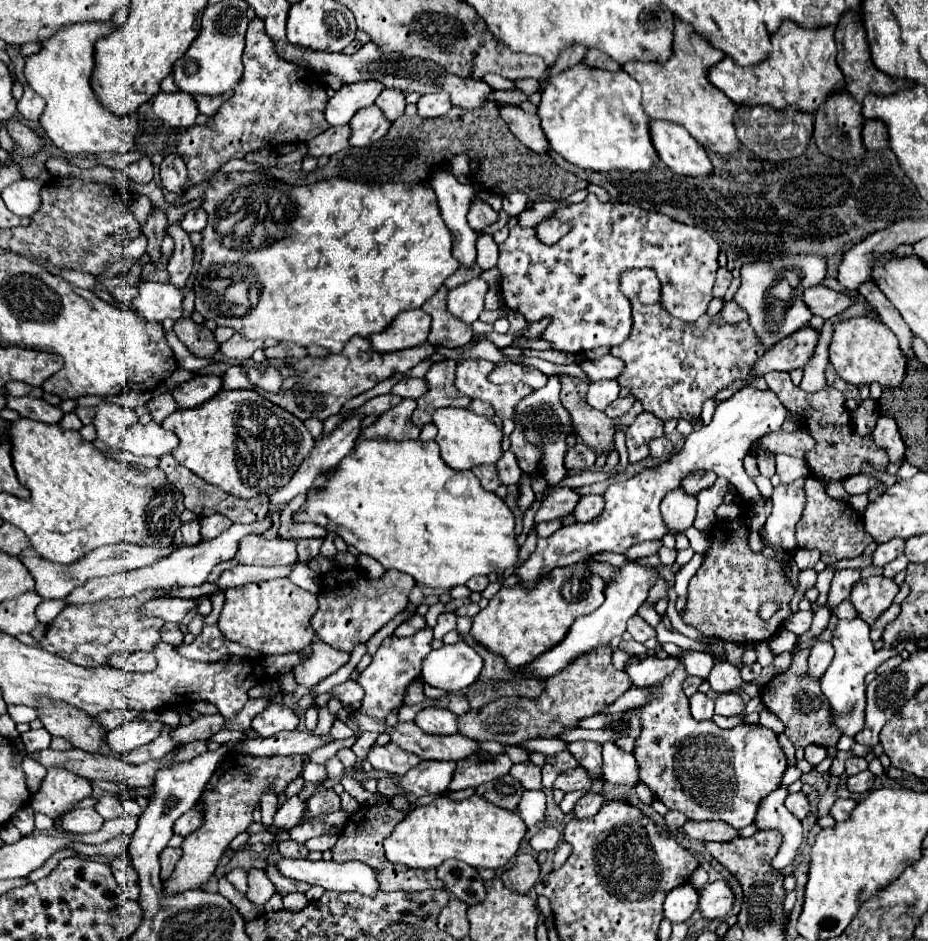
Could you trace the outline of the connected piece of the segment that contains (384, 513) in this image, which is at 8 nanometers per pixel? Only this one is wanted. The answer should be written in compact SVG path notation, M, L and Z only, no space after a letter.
M362 440L334 470L322 472L316 478L306 494L306 502L292 514L292 522L320 524L328 532L336 532L336 536L354 546L360 554L378 560L386 570L394 568L404 572L428 588L450 590L458 584L466 584L474 576L504 572L518 560L514 516L510 508L494 492L486 492L470 470L466 478L466 496L452 496L446 490L450 466L442 462L434 440Z

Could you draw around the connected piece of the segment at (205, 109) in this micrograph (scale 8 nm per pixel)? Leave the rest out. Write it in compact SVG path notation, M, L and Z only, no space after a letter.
M230 92L222 94L222 96L196 96L196 102L198 102L198 110L206 116L212 116L218 112L218 108L230 98Z

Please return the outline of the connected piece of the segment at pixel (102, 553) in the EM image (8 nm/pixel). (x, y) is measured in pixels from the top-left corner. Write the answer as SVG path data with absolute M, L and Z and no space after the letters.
M108 544L102 548L96 548L94 552L88 552L86 556L82 556L80 560L76 560L74 564L54 564L50 560L42 560L42 558L22 558L24 566L30 570L30 574L36 580L36 592L42 598L66 598L74 588L86 584L90 578L96 576L112 576L118 572L130 572L130 570L138 570L144 566L154 564L156 560L160 560L162 556L170 556L170 552L174 552L174 546L166 546L166 548L154 548L154 546L138 546L138 544Z

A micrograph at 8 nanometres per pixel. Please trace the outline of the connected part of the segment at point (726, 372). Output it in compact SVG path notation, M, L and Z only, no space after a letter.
M650 268L624 272L620 290L632 304L632 332L620 346L610 350L612 356L624 362L624 370L616 380L642 402L646 412L654 412L660 420L698 420L704 400L726 388L726 384L750 376L754 360L766 352L748 322L726 324L720 314L706 314L702 320L686 324L670 316L660 306L660 284Z

